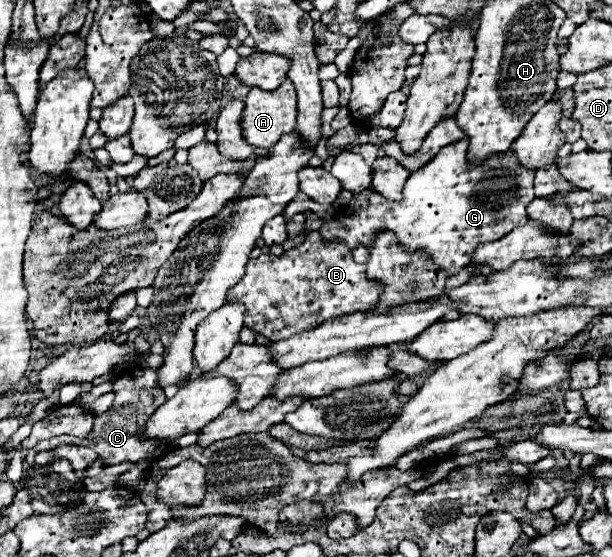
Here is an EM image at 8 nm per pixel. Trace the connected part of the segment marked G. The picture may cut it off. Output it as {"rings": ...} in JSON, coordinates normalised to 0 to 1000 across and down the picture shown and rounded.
{"rings":[[[755,250],[748,260],[722,268],[703,296],[670,311],[654,368],[631,361],[608,339],[578,350],[562,386],[546,390],[523,408],[526,433],[559,433],[569,447],[582,447],[585,440],[605,447],[621,415],[641,415],[663,451],[686,451],[722,487],[745,494],[768,472],[771,454],[784,436],[814,433],[830,411],[856,404],[863,397],[859,368],[873,357],[873,311],[853,300],[846,300],[843,314],[788,321],[781,329],[765,325],[765,311],[771,311],[775,300],[761,285],[761,268],[765,253]]]}

